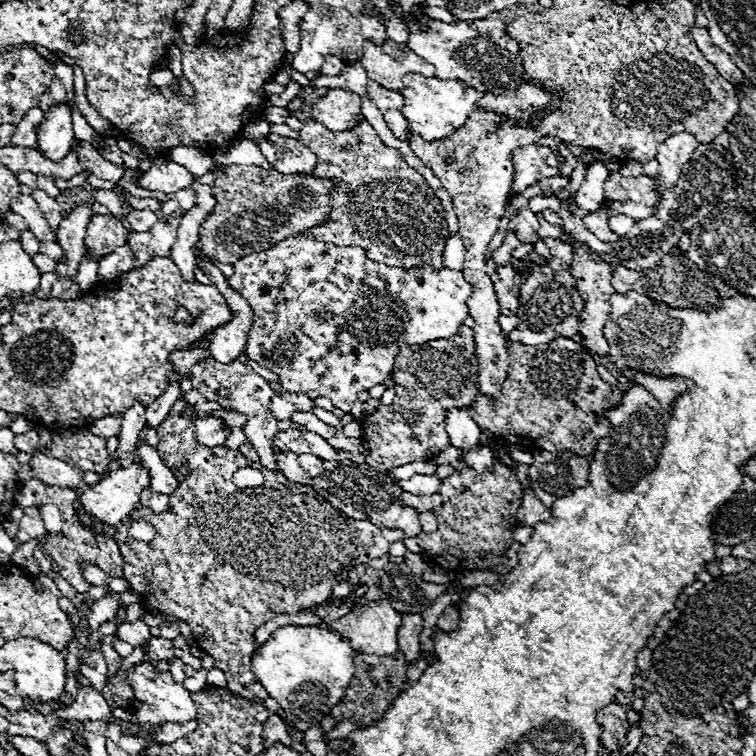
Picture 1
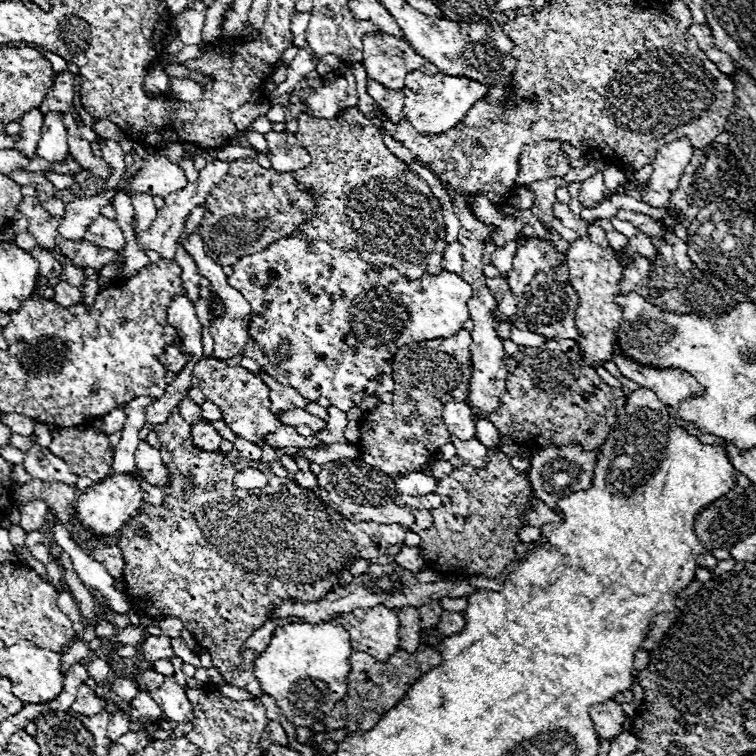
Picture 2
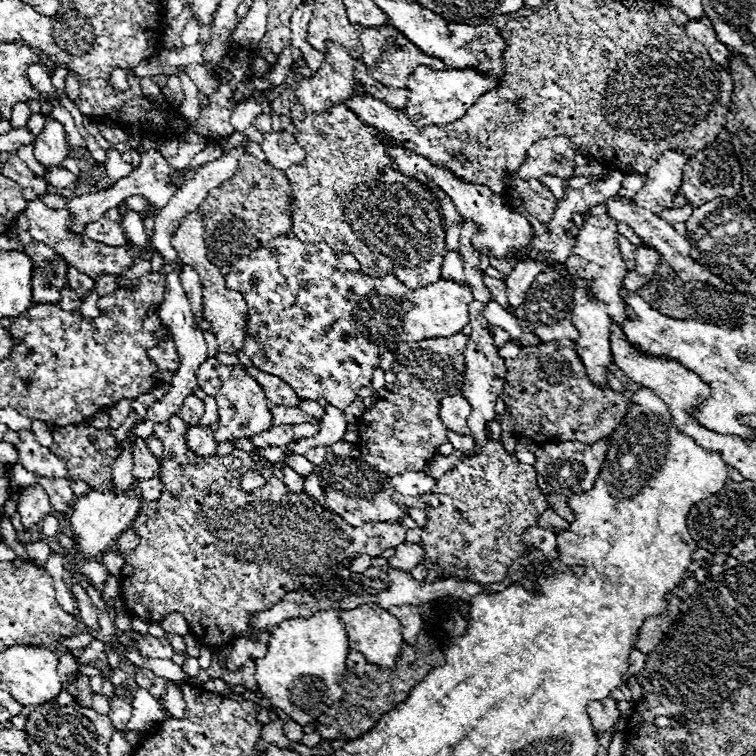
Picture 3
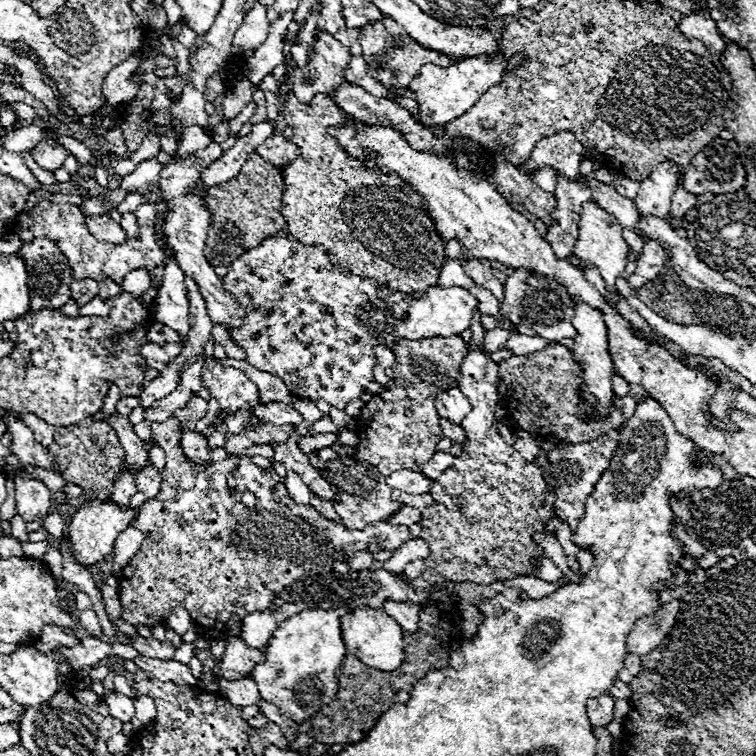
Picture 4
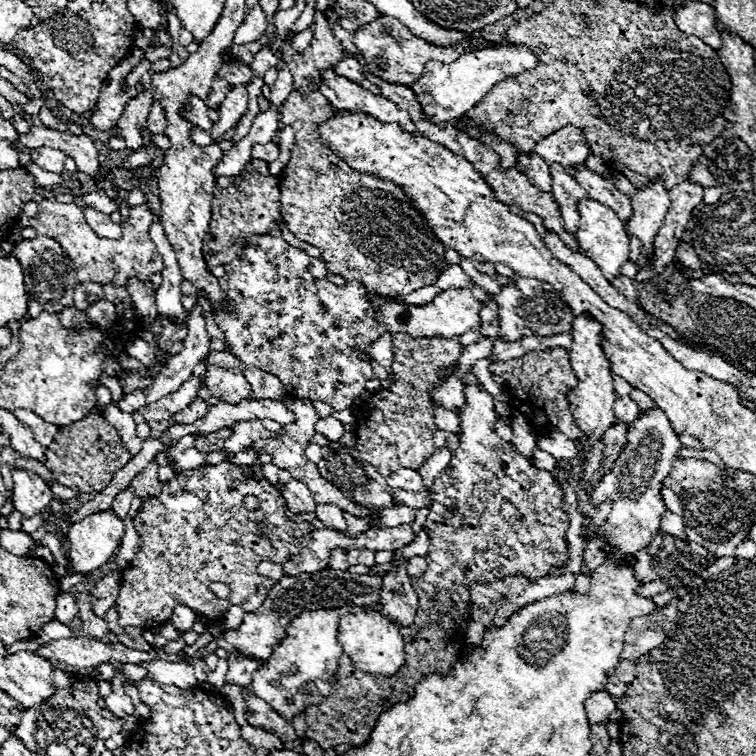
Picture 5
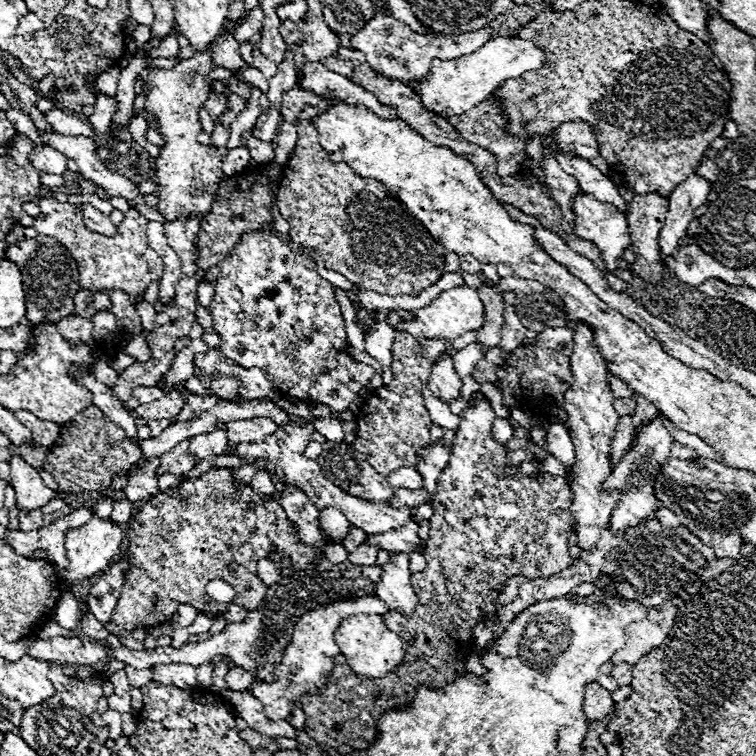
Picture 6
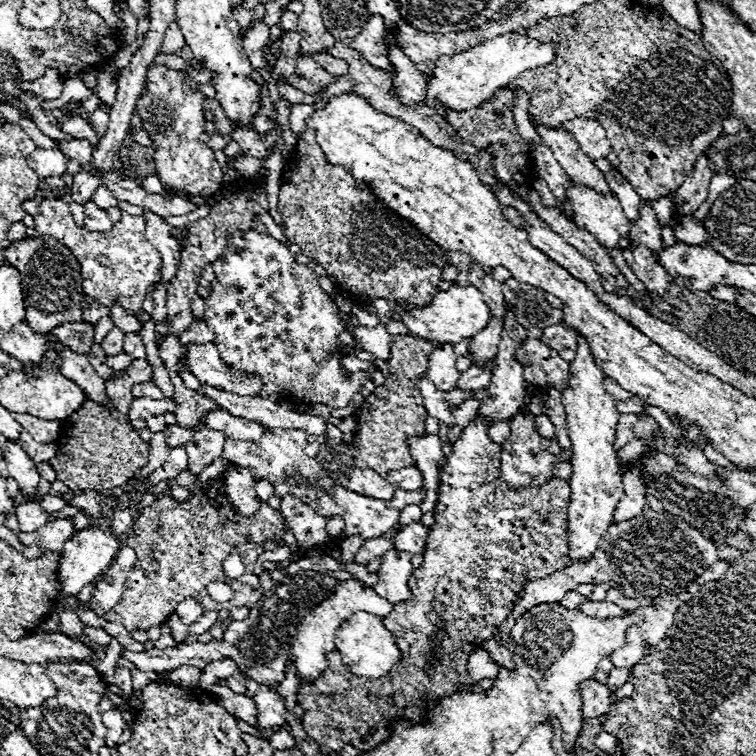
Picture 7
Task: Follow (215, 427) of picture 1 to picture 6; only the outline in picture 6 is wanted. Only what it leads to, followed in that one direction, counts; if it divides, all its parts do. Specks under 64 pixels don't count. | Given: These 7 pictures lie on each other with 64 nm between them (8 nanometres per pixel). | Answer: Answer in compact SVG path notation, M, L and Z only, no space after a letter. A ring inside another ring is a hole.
M184 440L184 442L180 442L176 448L172 448L170 452L166 452L156 474L158 474L158 476L160 476L160 474L174 474L176 478L180 478L184 472L192 470L192 468L196 466L196 460L192 458L188 446L190 446L190 442Z

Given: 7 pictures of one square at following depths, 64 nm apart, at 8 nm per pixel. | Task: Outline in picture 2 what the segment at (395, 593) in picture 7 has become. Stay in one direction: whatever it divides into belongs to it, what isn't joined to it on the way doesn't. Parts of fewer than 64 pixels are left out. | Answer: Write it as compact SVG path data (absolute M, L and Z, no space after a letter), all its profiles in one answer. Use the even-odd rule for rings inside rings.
M394 608L400 618L400 648L414 652L420 644L420 614L416 608Z

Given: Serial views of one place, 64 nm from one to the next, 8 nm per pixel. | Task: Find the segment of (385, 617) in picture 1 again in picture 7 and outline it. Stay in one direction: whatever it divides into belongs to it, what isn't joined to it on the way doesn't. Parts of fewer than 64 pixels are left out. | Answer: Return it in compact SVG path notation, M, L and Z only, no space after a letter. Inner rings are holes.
M356 612L350 620L342 624L336 636L336 650L342 654L342 662L348 666L352 674L366 678L386 676L390 668L400 660L400 650L396 646L394 636L384 628L380 618L368 612Z

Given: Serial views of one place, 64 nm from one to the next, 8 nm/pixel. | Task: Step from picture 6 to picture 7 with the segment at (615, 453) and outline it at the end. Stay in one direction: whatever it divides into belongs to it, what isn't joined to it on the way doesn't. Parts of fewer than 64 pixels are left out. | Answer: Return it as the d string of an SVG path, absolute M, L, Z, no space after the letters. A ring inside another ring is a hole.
M620 414L620 422L616 428L616 448L620 448L622 444L630 442L636 434L634 434L634 424L638 422L636 414Z

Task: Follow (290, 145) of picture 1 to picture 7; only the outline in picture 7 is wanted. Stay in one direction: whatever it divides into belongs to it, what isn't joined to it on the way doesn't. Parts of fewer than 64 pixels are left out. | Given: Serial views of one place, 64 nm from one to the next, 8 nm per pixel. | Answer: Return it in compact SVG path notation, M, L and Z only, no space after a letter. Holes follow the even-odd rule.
M234 130L232 140L236 140L242 146L242 152L246 156L254 156L254 158L264 158L270 154L270 150L264 146L260 134L256 132L246 132L246 130Z

